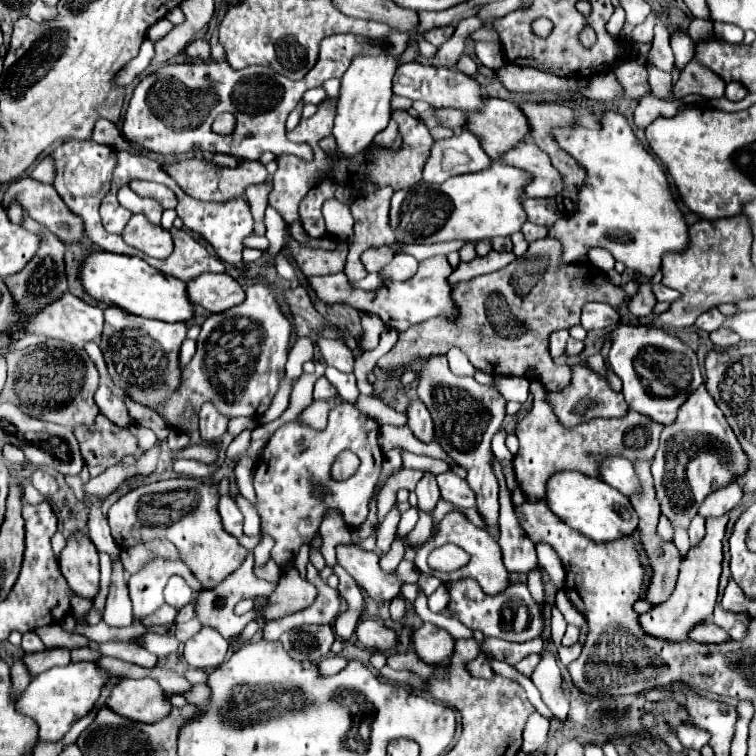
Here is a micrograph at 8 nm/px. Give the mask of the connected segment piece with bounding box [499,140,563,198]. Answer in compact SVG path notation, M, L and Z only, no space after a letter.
M531 140L519 142L515 150L507 150L499 162L527 170L533 176L533 180L525 186L525 196L529 198L553 198L563 190L561 174L553 168L549 156Z

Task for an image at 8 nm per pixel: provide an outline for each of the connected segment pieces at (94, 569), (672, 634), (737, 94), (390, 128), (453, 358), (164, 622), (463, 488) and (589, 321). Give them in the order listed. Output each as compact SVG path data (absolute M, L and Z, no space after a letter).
M73 532L59 554L61 572L71 590L81 598L95 598L99 592L99 556L91 538Z
M727 514L723 518L707 518L705 526L705 538L699 542L699 546L691 546L687 560L681 564L681 574L677 580L677 588L671 594L671 598L665 604L659 604L651 608L649 612L639 616L641 630L645 630L647 636L665 640L665 642L681 642L687 638L687 632L703 622L711 620L713 606L717 602L717 586L719 586L719 576L721 576L721 562L723 562L723 550L721 550L721 540L725 534L727 526Z
M729 82L727 84L727 88L725 88L725 98L727 100L737 102L737 100L743 100L745 96L747 96L747 88L745 86L741 86L739 82Z
M390 119L388 126L382 132L380 132L374 138L374 140L383 144L386 147L390 147L393 143L393 140L395 140L397 133L398 125L393 119Z
M451 348L451 350L447 352L447 360L449 360L449 366L451 366L451 372L453 372L453 374L473 376L473 374L477 372L477 370L469 364L467 356L465 356L461 350L457 350L457 348Z
M163 604L155 614L151 614L149 618L139 618L137 622L147 628L149 626L171 626L171 624L175 624L175 616L177 616L177 610L173 606Z
M445 472L443 478L439 476L439 486L443 490L443 498L457 508L471 508L475 506L475 494L467 486L467 480L455 476L453 472Z
M587 304L583 306L581 326L585 330L605 330L609 326L615 326L619 320L619 314L609 304Z

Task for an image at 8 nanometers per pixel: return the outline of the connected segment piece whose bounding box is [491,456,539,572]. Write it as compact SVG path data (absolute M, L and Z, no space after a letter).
M493 456L491 468L499 480L501 492L499 492L499 502L501 502L501 516L499 516L499 546L503 552L503 564L509 572L529 572L531 568L537 568L537 554L535 554L535 544L529 540L529 536L523 532L523 528L517 522L517 516L513 512L513 502L511 502L511 492L505 484L501 466L497 458Z

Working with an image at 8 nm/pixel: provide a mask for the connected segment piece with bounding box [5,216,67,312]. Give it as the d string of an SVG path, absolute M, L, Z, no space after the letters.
M25 216L25 222L23 226L29 230L29 232L35 232L39 234L41 242L39 242L39 250L35 252L35 258L31 258L31 264L27 264L19 274L15 276L7 276L5 278L5 284L7 288L11 290L13 298L19 302L19 308L25 310L25 312L35 312L35 310L41 310L43 306L47 306L47 302L53 302L57 300L63 292L67 292L67 280L65 280L65 270L63 270L63 252L65 252L65 246L63 242L51 234L43 224L31 220Z

